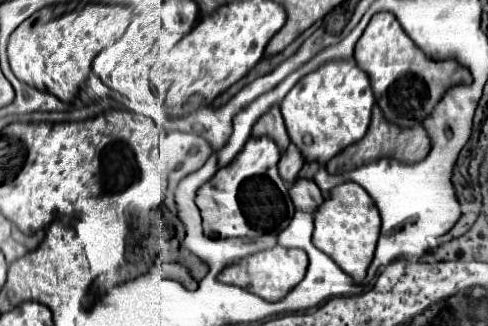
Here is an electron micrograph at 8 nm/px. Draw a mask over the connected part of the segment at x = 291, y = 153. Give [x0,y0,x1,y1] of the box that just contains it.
[279,143,305,183]

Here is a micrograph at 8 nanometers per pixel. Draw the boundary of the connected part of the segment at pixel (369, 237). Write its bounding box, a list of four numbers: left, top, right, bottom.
[313,183,381,283]

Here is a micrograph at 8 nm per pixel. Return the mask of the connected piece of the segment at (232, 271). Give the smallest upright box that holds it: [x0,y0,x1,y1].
[219,245,307,301]

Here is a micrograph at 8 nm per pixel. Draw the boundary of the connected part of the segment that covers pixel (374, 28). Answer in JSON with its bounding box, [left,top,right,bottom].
[355,13,469,127]

